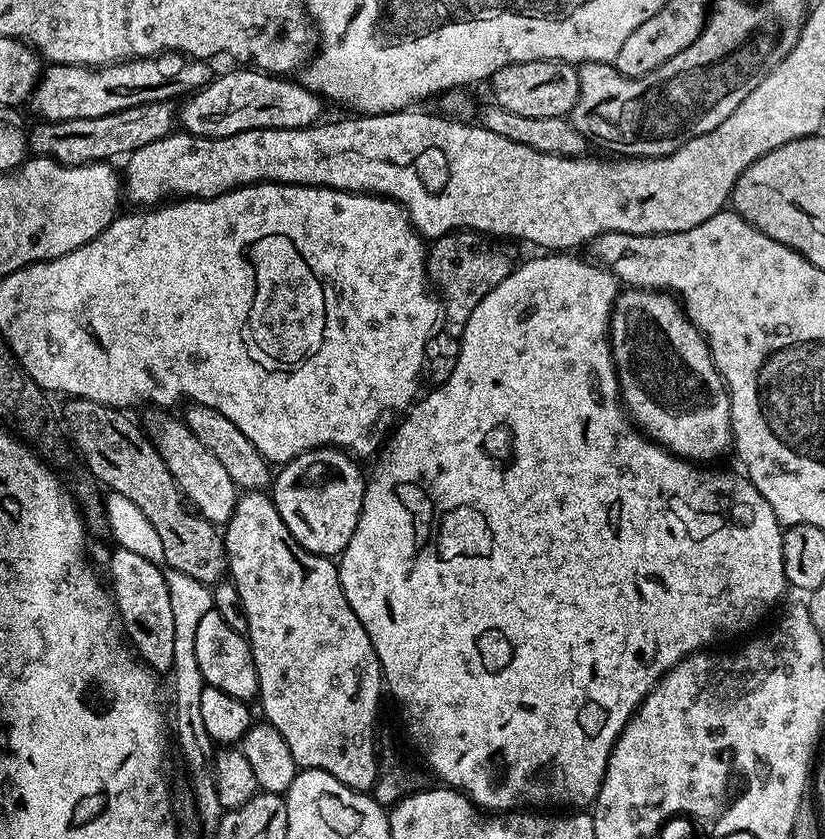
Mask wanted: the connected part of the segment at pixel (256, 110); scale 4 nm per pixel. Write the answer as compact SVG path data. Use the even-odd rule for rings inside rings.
M240 66L237 72L209 79L203 88L197 88L178 108L178 124L192 136L207 140L230 138L251 128L311 128L321 119L326 107L317 93L305 88L292 78L281 78L259 70Z

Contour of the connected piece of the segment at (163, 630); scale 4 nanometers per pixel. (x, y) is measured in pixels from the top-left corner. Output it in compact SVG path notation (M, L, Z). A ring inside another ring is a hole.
M115 547L108 564L110 576L114 582L112 585L113 599L116 602L116 611L120 616L121 629L131 644L133 651L144 661L152 671L158 674L171 673L174 662L174 610L170 601L169 579L159 569L159 563L135 554L132 550Z

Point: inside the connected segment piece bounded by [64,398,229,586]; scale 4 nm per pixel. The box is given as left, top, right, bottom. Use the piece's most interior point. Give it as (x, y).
(119, 454)

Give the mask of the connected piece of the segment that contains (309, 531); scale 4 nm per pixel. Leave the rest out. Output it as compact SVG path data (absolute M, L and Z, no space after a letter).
M315 448L283 465L273 477L270 490L275 508L291 536L306 550L334 558L344 552L361 517L366 478L347 451Z

